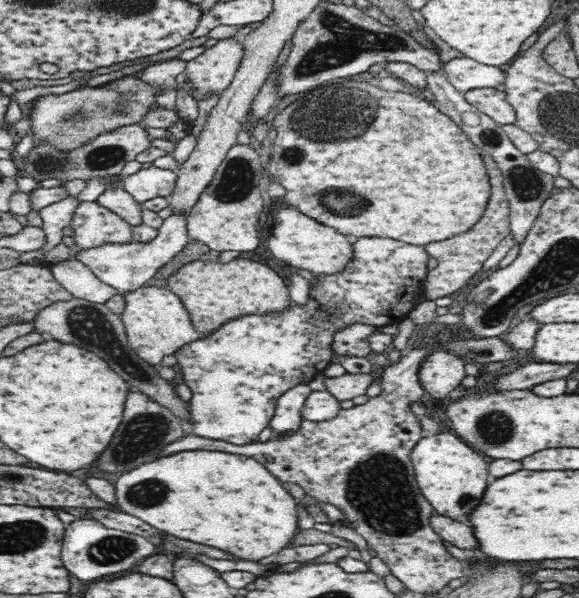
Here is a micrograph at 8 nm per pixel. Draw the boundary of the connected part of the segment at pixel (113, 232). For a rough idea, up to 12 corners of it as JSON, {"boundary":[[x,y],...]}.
{"boundary":[[81,201],[72,259],[105,244],[130,244],[132,227],[97,201]]}

